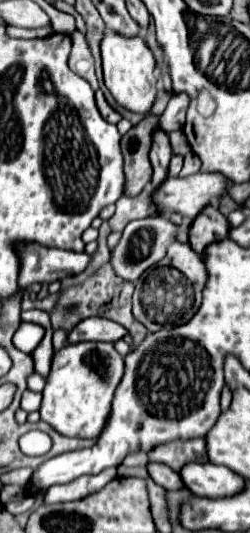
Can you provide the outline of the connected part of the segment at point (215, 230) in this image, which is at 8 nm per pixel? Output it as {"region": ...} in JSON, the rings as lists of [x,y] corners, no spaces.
{"region":[[[206,207],[202,215],[198,215],[198,221],[190,225],[190,245],[192,249],[202,255],[206,245],[226,239],[230,233],[228,219],[214,207]]]}

